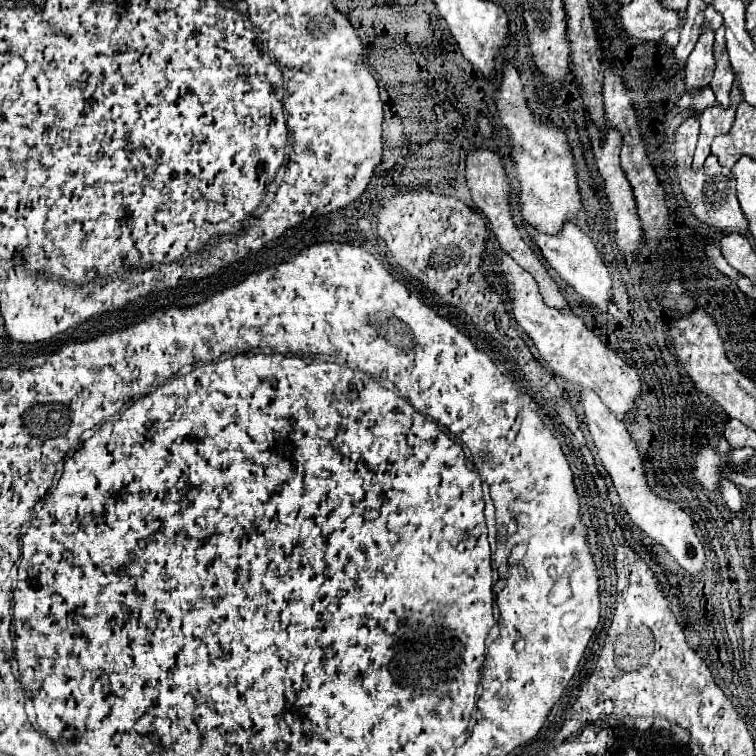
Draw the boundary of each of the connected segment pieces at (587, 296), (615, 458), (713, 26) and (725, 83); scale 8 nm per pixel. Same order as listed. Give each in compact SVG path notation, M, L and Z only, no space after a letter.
M524 222L524 228L526 228L528 238L540 248L540 254L560 274L560 278L566 280L586 302L606 312L608 302L612 300L612 280L610 280L608 268L604 266L594 242L572 222L566 222L558 234L544 234L526 222Z
M580 388L580 402L582 402L582 408L584 408L584 424L588 426L588 432L592 434L592 440L594 440L594 446L598 450L598 456L600 456L600 462L604 466L604 470L608 472L608 478L612 480L618 496L620 496L620 502L624 506L624 510L628 512L630 520L642 528L652 540L656 540L658 544L662 544L670 554L672 558L692 576L698 576L704 568L704 562L706 561L706 551L702 546L702 543L696 535L694 529L694 523L692 519L682 508L678 508L676 504L672 502L666 502L662 498L658 498L646 484L646 476L644 476L644 470L642 470L642 456L636 448L636 444L632 442L626 426L622 420L616 418L616 414L612 414L602 402L600 398L588 390L588 388Z
M710 6L706 8L706 14L704 14L704 24L702 24L702 30L708 28L708 30L718 30L722 26L722 18L720 14L716 14Z
M722 52L716 56L716 74L714 74L714 82L710 82L710 88L716 94L716 102L722 108L730 106L730 90L732 90L732 66L728 66L728 54Z

